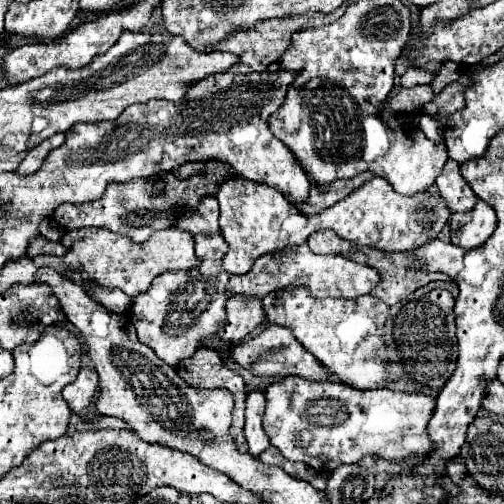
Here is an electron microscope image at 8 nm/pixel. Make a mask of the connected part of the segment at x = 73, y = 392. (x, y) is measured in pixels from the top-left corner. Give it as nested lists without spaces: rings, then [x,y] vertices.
[[[83,367],[81,373],[77,375],[75,383],[67,385],[61,395],[65,399],[65,403],[69,403],[69,409],[73,413],[77,413],[83,419],[89,419],[89,403],[97,391],[99,379],[97,379],[97,371],[91,367]]]

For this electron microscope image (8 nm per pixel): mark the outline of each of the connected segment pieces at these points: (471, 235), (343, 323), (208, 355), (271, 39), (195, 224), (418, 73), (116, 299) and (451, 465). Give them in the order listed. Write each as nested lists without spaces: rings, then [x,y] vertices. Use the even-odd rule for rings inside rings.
[[[479,199],[473,211],[451,215],[449,225],[451,225],[453,245],[475,249],[475,247],[481,247],[493,235],[497,227],[497,217],[493,207]]]
[[[305,287],[273,291],[263,299],[265,317],[273,325],[289,327],[295,339],[307,347],[327,369],[335,371],[343,383],[355,389],[375,389],[385,385],[385,345],[383,345],[383,325],[389,315],[389,307],[371,297],[347,299],[315,299],[309,297]]]
[[[199,347],[193,357],[183,359],[181,367],[177,367],[177,373],[197,389],[229,389],[235,397],[235,409],[233,409],[233,425],[231,425],[231,435],[235,443],[243,443],[243,451],[249,447],[245,445],[243,437],[243,423],[245,423],[245,383],[239,373],[227,369],[223,365],[223,359],[215,349],[209,351],[209,347]]]
[[[293,15],[293,17],[285,17],[285,19],[267,19],[265,23],[257,23],[257,27],[251,27],[249,31],[235,31],[233,35],[229,35],[229,39],[223,39],[217,47],[205,47],[205,53],[209,51],[229,51],[239,55],[239,61],[229,69],[233,73],[261,73],[265,71],[273,61],[277,61],[285,49],[291,43],[291,35],[299,29],[305,27],[313,27],[313,15]]]
[[[211,195],[209,199],[201,199],[197,211],[193,215],[185,215],[185,219],[177,219],[177,229],[197,233],[219,233],[219,203]]]
[[[407,69],[407,73],[401,77],[401,87],[413,87],[413,85],[429,85],[431,81],[435,81],[435,73],[431,71],[423,71],[423,69]]]
[[[95,287],[93,291],[93,299],[103,303],[109,311],[113,313],[127,313],[127,309],[131,307],[131,299],[127,299],[125,295],[121,295],[119,289],[105,289],[105,287]]]
[[[451,459],[447,463],[447,475],[451,477],[453,483],[459,483],[459,479],[465,475],[465,465],[461,465],[457,459]]]

